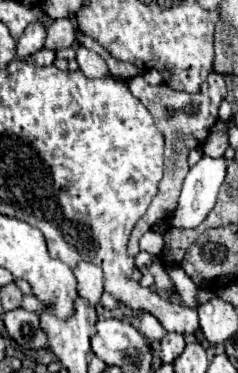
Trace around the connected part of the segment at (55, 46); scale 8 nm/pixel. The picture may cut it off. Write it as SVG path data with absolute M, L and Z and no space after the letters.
M58 20L58 22L52 22L48 28L46 28L46 42L44 42L44 48L48 50L62 50L62 48L68 48L72 46L76 34L74 34L74 28L70 24L70 20Z

